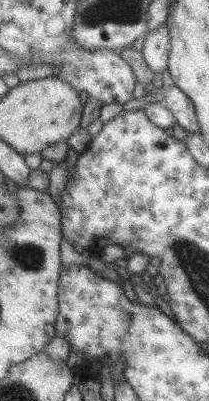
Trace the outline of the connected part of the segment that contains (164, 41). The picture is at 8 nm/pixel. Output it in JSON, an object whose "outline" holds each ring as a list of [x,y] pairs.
{"outline":[[[159,26],[153,32],[144,35],[142,44],[142,59],[145,64],[154,72],[154,76],[161,77],[160,72],[165,72],[168,65],[169,51],[169,30],[167,26]]]}

